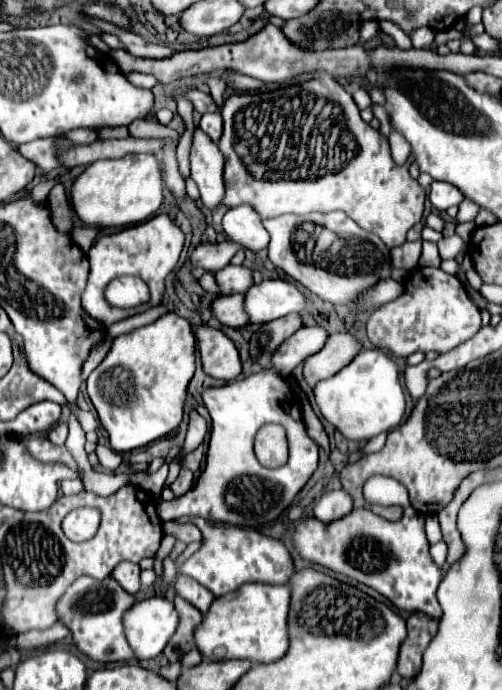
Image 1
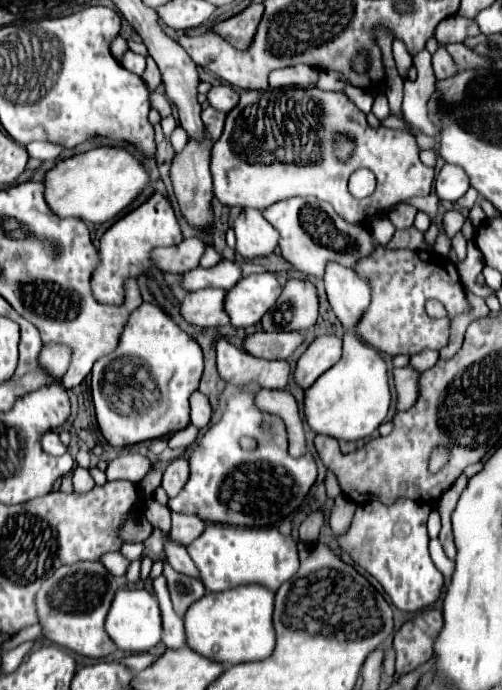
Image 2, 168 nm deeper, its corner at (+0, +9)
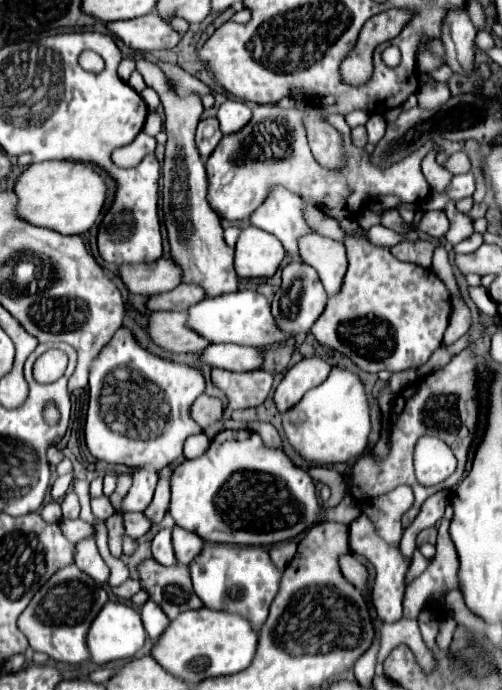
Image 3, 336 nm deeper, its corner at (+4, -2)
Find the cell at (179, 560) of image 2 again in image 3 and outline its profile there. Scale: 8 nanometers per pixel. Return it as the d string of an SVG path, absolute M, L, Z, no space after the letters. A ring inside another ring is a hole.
M168 528L160 530L154 536L154 540L152 540L152 556L162 566L176 566L178 564L178 560L174 556L174 550L172 550L172 540L170 540L170 530Z

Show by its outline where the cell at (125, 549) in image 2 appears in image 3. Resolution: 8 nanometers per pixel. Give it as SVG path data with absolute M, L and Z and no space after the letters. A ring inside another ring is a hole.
M114 514L106 520L106 526L108 526L108 544L110 544L110 552L112 556L120 558L122 556L122 516L120 514Z

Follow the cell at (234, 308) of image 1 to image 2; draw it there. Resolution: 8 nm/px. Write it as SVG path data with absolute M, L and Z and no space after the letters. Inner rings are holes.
M200 289L188 293L180 303L180 315L196 327L220 327L228 323L224 311L224 289Z

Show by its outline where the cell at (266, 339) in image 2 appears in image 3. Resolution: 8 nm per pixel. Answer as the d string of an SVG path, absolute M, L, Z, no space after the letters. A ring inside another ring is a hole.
M210 344L202 352L202 360L212 368L226 368L232 372L258 370L264 364L264 354L254 346L238 346L238 344Z

